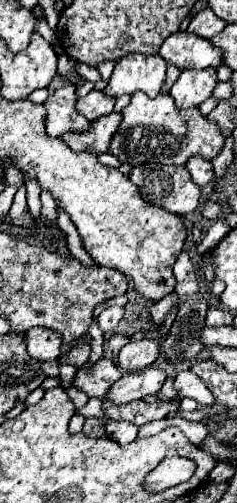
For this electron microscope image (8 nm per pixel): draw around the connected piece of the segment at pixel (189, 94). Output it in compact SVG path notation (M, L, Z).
M207 67L201 71L185 69L185 71L181 71L175 85L171 87L169 95L175 99L179 109L197 107L205 99L211 97L215 83L217 83L217 73L213 67Z

